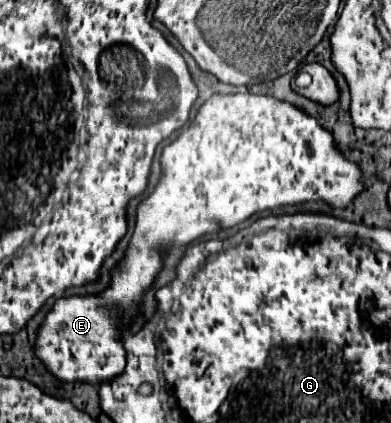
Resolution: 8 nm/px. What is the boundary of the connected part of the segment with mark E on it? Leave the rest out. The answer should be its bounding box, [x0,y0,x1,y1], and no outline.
[36,96,362,386]

